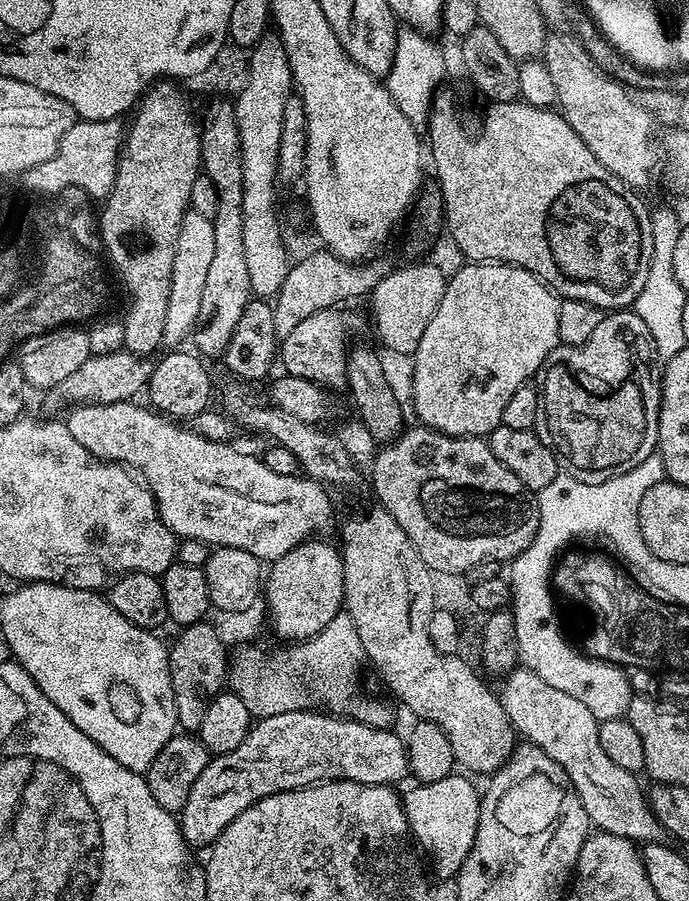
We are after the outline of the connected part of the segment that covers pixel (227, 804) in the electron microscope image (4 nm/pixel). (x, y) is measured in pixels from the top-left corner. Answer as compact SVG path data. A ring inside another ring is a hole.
M305 710L303 712L287 712L286 714L274 714L273 716L259 717L253 723L252 729L246 734L246 738L242 738L242 746L238 746L238 750L227 752L221 756L213 755L209 759L206 770L202 770L202 774L198 774L198 779L194 782L194 786L190 786L190 794L186 797L186 806L182 806L182 810L178 814L180 821L180 833L182 838L187 842L189 848L193 850L207 849L222 834L222 830L226 830L226 826L230 826L230 822L234 822L234 818L238 818L238 814L242 814L242 810L246 810L250 806L254 806L262 798L266 798L270 794L278 794L286 790L294 790L295 788L305 788L311 784L319 784L326 780L349 780L350 782L362 782L363 784L387 784L389 786L399 785L399 780L403 776L409 775L408 771L408 745L403 739L400 740L388 728L375 728L369 724L363 724L362 721L355 718L345 718L340 714L327 714L323 716L317 710Z

